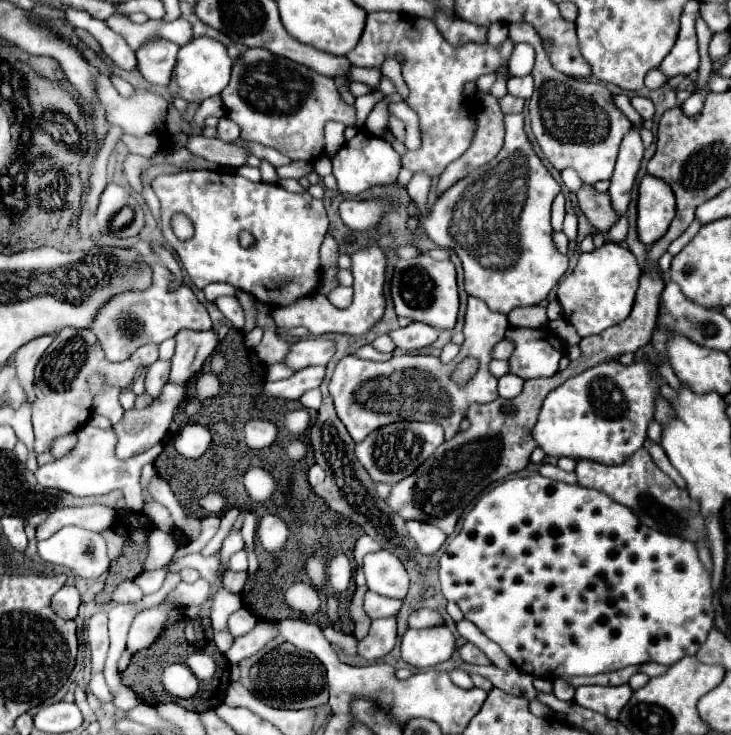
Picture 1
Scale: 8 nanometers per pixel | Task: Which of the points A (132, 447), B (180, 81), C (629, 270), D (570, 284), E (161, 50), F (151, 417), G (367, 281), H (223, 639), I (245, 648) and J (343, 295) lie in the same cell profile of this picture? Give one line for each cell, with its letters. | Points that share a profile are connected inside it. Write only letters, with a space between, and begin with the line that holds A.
A F
B
C D
E
G
H
I
J

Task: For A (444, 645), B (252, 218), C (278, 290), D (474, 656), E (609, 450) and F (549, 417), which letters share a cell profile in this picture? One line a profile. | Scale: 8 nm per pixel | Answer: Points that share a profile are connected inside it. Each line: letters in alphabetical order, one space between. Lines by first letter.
A
B C
D
E F

